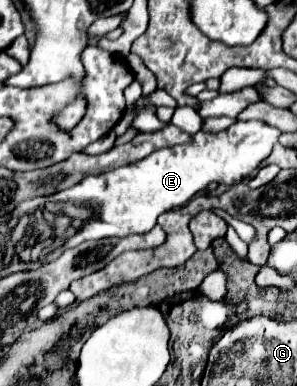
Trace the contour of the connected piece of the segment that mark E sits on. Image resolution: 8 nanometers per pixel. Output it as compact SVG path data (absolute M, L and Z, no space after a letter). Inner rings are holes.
M235 121L229 129L223 129L219 133L199 131L185 145L159 149L133 165L85 177L71 189L51 195L49 201L71 201L73 205L89 203L93 207L93 217L87 223L83 223L77 237L67 239L61 247L49 253L47 261L55 261L65 249L79 245L85 239L127 237L135 233L147 233L155 227L157 217L161 213L189 203L189 199L201 193L209 183L237 185L239 181L245 181L271 153L279 135L279 129L263 121Z

